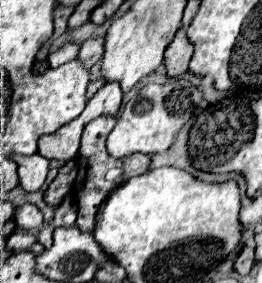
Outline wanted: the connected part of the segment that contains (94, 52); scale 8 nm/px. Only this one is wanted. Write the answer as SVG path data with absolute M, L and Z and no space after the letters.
M104 37L84 41L78 57L84 61L86 67L92 67L92 65L96 65L102 59L102 55L104 55Z

